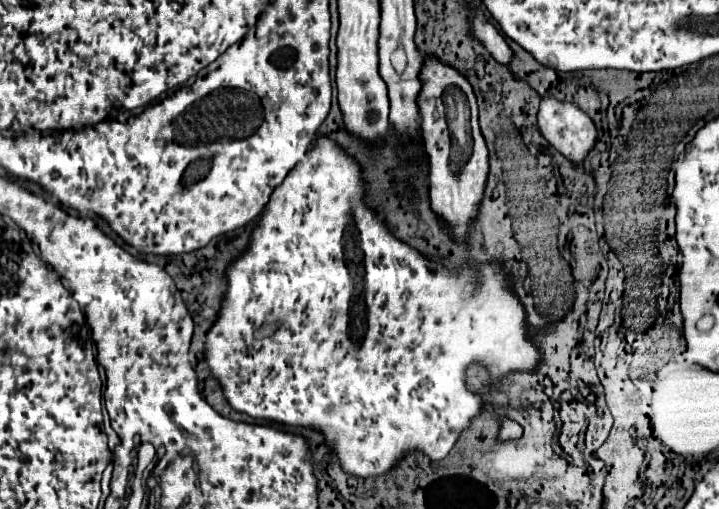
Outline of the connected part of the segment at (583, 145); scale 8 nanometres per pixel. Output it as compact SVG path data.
M543 100L537 122L547 142L575 164L581 164L595 144L593 120L575 104Z

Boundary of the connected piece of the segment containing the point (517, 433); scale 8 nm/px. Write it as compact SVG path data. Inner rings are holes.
M499 416L499 434L497 434L499 442L517 440L521 436L523 436L523 428L515 420L511 420L509 416Z

